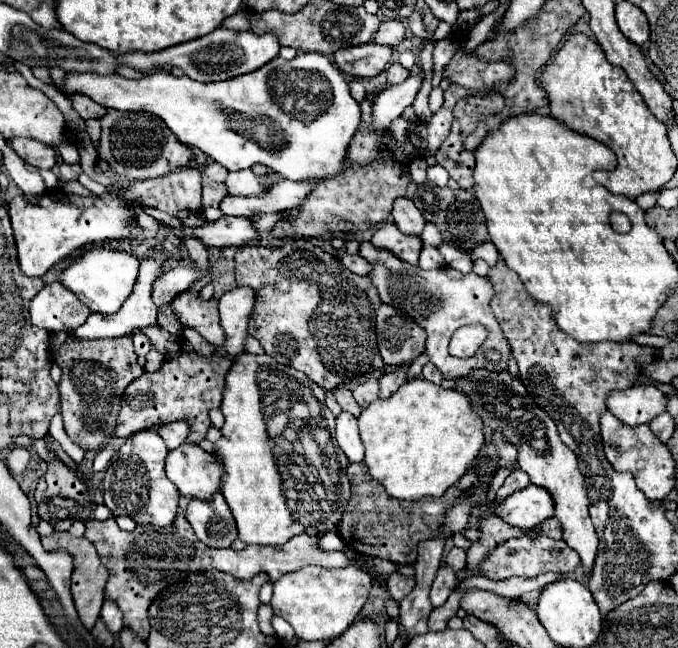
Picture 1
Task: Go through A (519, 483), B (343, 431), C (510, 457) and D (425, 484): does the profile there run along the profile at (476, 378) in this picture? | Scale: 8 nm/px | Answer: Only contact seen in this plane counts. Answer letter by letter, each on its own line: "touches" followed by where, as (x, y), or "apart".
A: touches (525, 472)
B: apart
C: touches (510, 443)
D: touches (472, 408)

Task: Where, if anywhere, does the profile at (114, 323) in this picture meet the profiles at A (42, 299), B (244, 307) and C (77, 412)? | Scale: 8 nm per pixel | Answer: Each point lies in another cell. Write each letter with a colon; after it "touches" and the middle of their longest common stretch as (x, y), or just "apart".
A: touches (81, 324)
B: apart
C: touches (100, 339)

